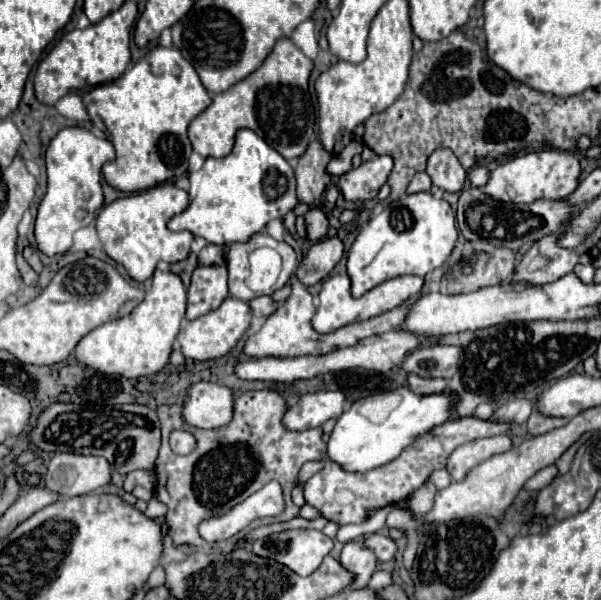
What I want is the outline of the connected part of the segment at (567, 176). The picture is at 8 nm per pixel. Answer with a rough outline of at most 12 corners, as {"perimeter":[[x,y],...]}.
{"perimeter":[[538,150],[492,171],[484,192],[502,202],[570,196],[580,160]]}

